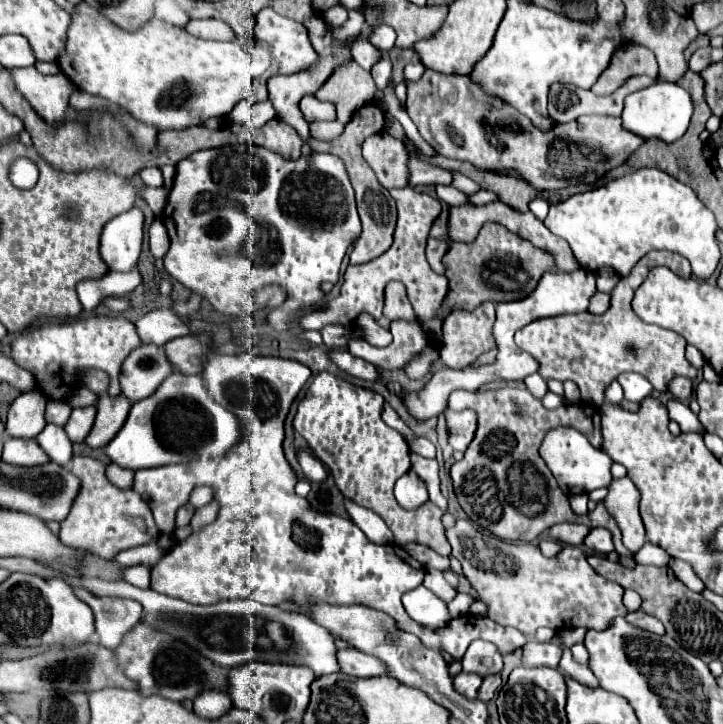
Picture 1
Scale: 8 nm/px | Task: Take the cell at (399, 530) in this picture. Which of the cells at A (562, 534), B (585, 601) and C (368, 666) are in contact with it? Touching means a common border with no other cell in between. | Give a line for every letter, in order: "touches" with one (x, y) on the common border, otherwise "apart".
A: apart
B: touches (448, 541)
C: apart

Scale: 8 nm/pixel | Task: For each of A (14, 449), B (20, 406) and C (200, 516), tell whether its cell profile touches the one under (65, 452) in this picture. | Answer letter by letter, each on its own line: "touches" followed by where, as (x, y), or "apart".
A: touches (42, 449)
B: touches (40, 430)
C: apart

